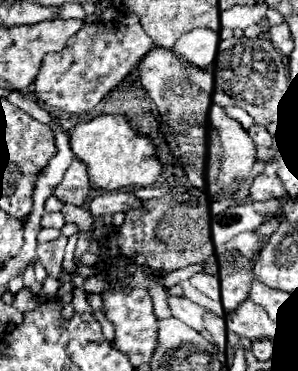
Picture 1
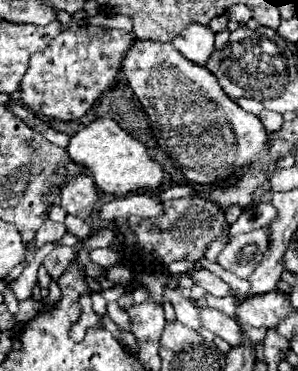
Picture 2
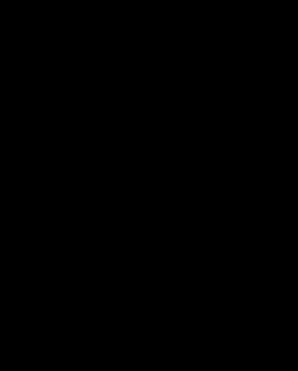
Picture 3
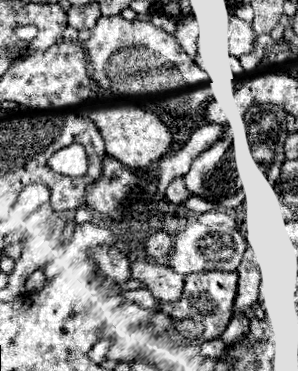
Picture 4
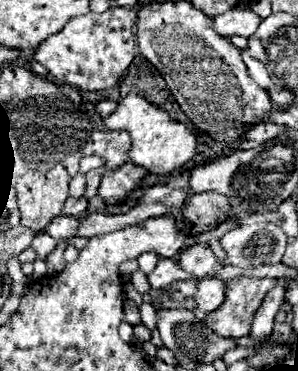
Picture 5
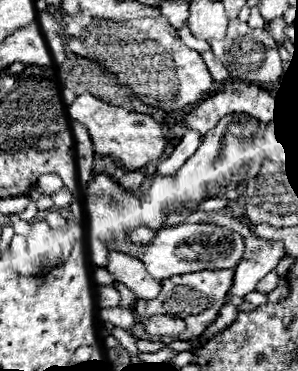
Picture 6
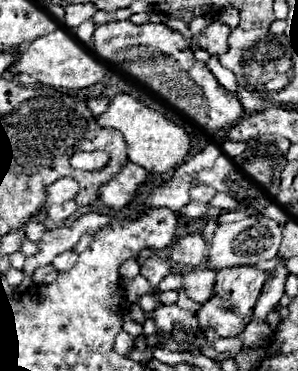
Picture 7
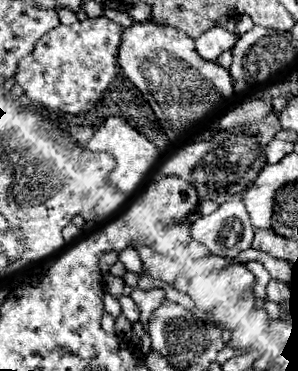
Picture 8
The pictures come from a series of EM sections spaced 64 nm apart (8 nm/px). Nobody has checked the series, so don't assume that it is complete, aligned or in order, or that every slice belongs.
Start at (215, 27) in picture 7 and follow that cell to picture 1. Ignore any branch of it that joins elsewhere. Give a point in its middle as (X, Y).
(199, 47)

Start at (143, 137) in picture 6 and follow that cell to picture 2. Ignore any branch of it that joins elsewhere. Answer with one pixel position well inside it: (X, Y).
(120, 165)

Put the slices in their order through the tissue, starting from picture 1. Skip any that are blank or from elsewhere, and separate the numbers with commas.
1, 2, 8, 5, 7, 4, 6

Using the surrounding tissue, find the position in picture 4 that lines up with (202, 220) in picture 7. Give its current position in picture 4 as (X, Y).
(171, 219)

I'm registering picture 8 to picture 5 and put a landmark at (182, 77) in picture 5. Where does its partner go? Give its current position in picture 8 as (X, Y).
(172, 105)

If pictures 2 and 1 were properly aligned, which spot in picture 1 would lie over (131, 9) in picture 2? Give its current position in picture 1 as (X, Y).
(144, 8)

